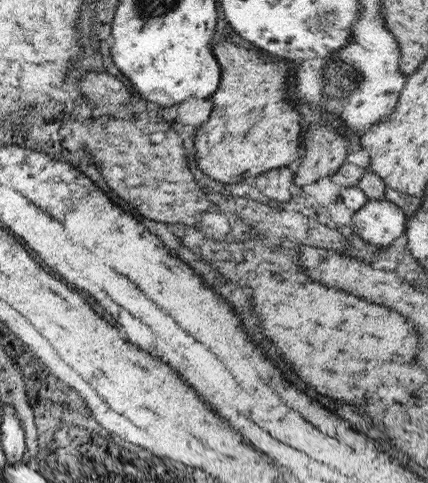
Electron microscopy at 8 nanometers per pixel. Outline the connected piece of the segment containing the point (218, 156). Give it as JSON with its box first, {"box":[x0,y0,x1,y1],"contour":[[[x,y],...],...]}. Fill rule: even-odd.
{"box":[191,39,303,188],"contour":[[[215,39],[212,52],[220,70],[219,85],[209,98],[213,106],[207,122],[200,124],[194,134],[195,154],[191,156],[209,179],[236,188],[247,176],[285,167],[303,152],[299,143],[300,118],[287,98],[288,61],[281,64],[279,57]]]}

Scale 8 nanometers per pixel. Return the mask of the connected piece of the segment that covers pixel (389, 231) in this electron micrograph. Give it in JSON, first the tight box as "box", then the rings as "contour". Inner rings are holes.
{"box":[350,199,405,248],"contour":[[[366,199],[353,211],[350,226],[365,243],[387,248],[405,230],[404,212],[387,199]]]}

